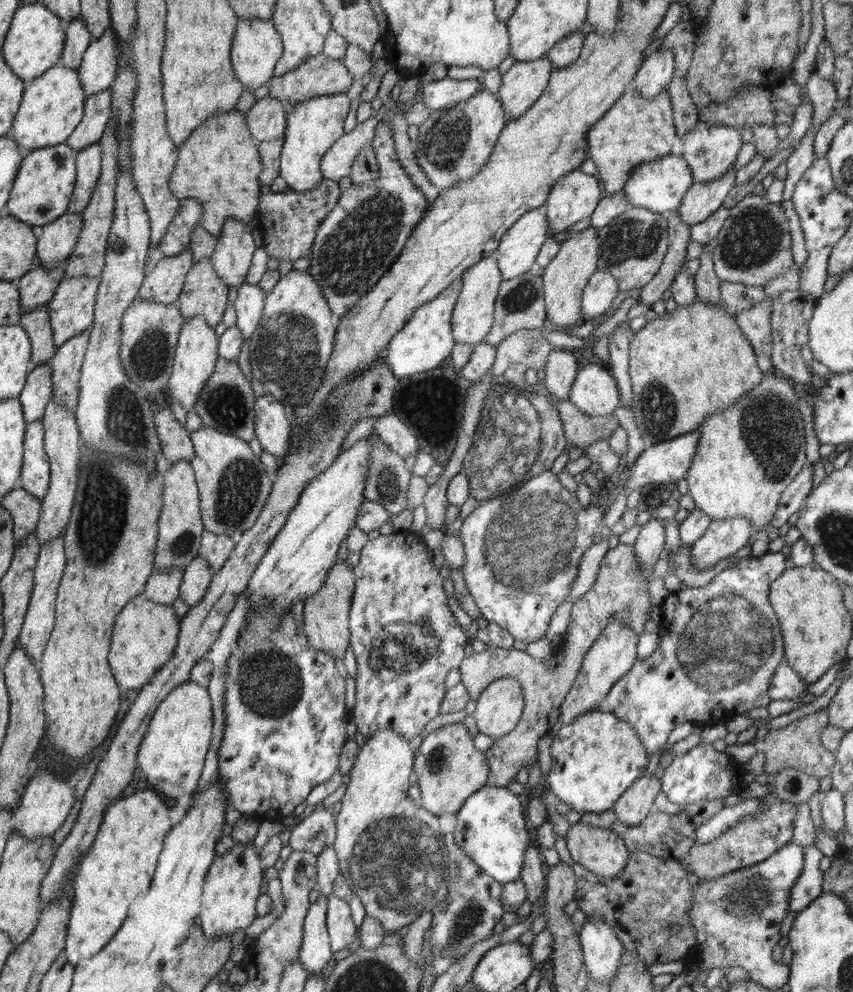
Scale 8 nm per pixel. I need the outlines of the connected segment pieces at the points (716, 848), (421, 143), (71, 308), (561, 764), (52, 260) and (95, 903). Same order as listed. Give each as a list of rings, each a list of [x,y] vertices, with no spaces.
[[[773,792],[760,798],[766,802],[767,808],[759,816],[745,816],[739,823],[729,828],[724,834],[707,843],[694,843],[687,855],[679,861],[687,872],[693,872],[699,879],[710,880],[738,870],[744,866],[752,866],[766,860],[781,846],[793,840],[794,821],[796,816],[795,803],[778,798]]]
[[[482,89],[466,100],[432,111],[420,127],[413,153],[428,180],[443,191],[472,178],[484,166],[507,122],[496,94]]]
[[[99,277],[63,278],[59,282],[52,300],[47,303],[54,344],[57,347],[62,346],[73,336],[78,336],[78,334],[82,334],[85,330],[91,328],[94,320],[94,307],[98,287]]]
[[[592,709],[578,715],[571,723],[562,725],[556,736],[553,737],[550,752],[552,756],[551,767],[544,778],[552,794],[562,802],[570,804],[578,812],[604,812],[612,809],[619,796],[633,784],[637,778],[646,774],[649,754],[644,744],[640,742],[638,733],[629,722],[619,719],[610,711]]]
[[[66,212],[43,226],[35,254],[38,265],[54,269],[67,261],[74,250],[83,220],[81,212]]]
[[[149,787],[135,791],[132,796],[118,800],[116,804],[107,806],[102,826],[95,836],[90,850],[82,858],[73,884],[73,905],[69,916],[65,950],[67,960],[76,967],[78,961],[96,956],[110,938],[116,934],[128,909],[150,888],[160,851],[163,849],[164,837],[172,828],[168,817],[169,804],[163,801],[164,796]]]

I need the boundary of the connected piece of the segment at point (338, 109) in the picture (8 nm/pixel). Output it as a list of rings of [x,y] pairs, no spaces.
[[[336,93],[295,102],[286,112],[286,131],[280,156],[279,175],[298,192],[311,191],[323,178],[323,154],[344,134],[344,124],[350,108],[346,93]]]

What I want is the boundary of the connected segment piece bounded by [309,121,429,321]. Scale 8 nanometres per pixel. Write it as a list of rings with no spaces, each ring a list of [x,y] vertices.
[[[378,122],[371,147],[379,166],[378,178],[370,186],[352,184],[341,191],[334,208],[322,219],[311,248],[309,273],[328,301],[335,321],[398,260],[404,242],[429,207],[425,194],[402,168],[392,128],[386,122]]]

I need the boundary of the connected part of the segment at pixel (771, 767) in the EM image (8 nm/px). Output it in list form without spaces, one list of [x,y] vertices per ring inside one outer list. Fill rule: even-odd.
[[[822,709],[816,713],[805,715],[804,717],[793,721],[786,727],[780,729],[763,730],[760,739],[764,741],[764,754],[766,756],[764,777],[772,773],[778,773],[783,768],[795,768],[801,770],[818,780],[831,774],[835,755],[830,753],[820,743],[820,735],[825,726],[830,725],[828,722],[827,712]]]

